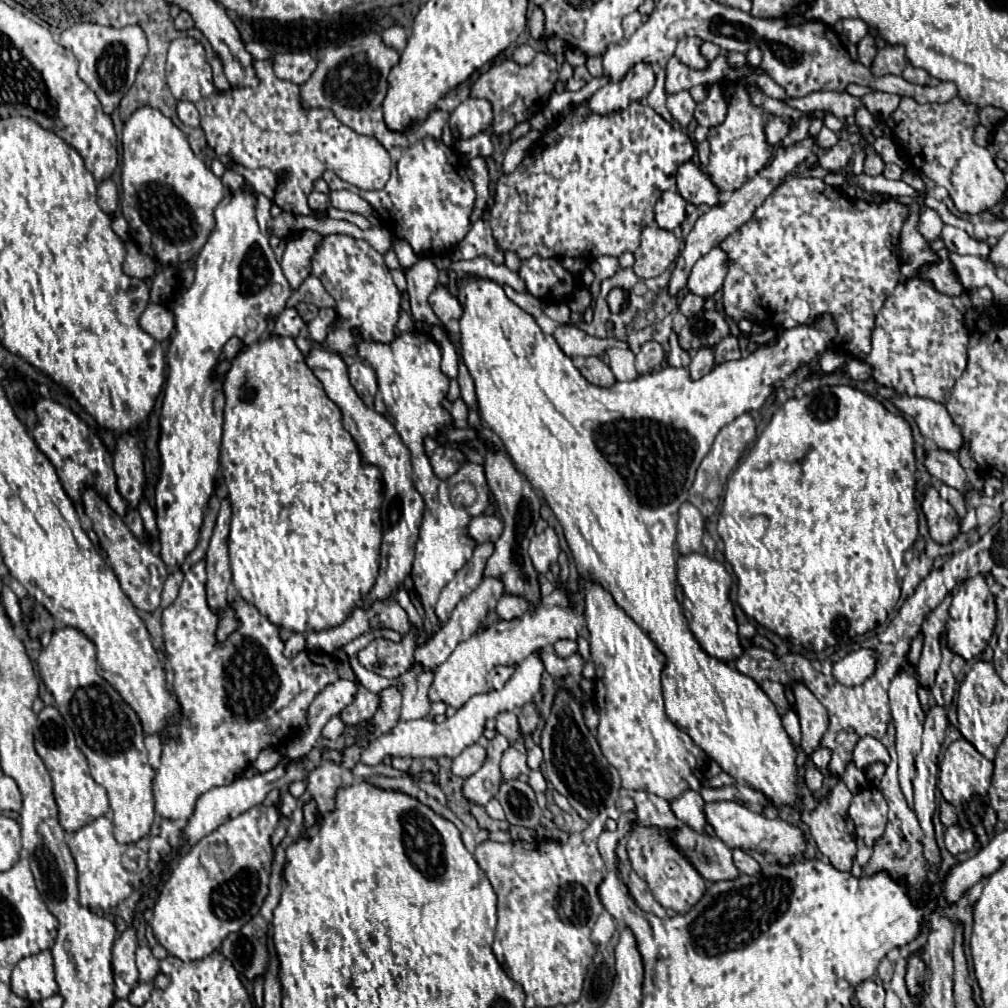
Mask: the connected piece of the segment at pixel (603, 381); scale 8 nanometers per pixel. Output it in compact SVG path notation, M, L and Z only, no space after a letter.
M587 357L585 365L581 367L581 375L599 387L611 387L615 383L615 375L611 373L609 365L605 365L599 357Z

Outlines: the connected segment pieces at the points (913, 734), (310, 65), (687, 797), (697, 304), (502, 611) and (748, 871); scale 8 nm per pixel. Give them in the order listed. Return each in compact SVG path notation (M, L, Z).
M905 665L903 671L891 681L889 687L889 699L891 699L891 715L893 715L893 723L897 729L897 737L895 737L895 747L897 747L897 755L899 755L899 781L901 781L901 791L905 793L905 801L909 801L909 805L913 805L913 777L915 777L915 757L921 751L921 721L925 721L925 713L919 705L917 699L917 673L915 667Z
M277 53L273 55L273 69L279 79L303 85L317 69L317 61L309 53Z
M685 791L679 799L671 801L671 809L689 827L693 827L699 833L703 831L703 827L705 827L707 821L705 821L705 801L703 801L701 793L697 793L697 791Z
M687 293L687 295L683 297L681 305L679 305L679 311L681 311L683 315L691 317L691 313L701 311L703 305L705 305L705 299L703 299L703 297L697 297L697 295L693 295L693 293Z
M505 593L497 607L495 607L495 613L499 615L499 619L515 619L519 615L523 615L525 611L529 611L529 601L525 601L525 597L517 597L517 595L509 595Z
M735 849L733 851L733 861L735 861L735 867L745 873L745 875L753 875L753 873L759 873L761 871L761 865L747 853L743 853L741 849Z

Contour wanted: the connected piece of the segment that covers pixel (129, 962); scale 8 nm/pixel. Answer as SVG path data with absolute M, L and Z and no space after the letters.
M133 923L113 945L113 977L115 977L115 997L127 999L127 995L137 987L137 967L135 967L135 949L137 935Z

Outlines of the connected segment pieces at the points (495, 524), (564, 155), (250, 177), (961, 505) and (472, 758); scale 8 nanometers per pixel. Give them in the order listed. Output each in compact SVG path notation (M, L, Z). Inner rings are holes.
M479 515L479 517L473 517L471 519L467 533L477 543L495 541L503 533L503 521L497 519L497 517L491 517L491 515Z
M637 101L627 109L607 115L593 113L587 103L577 105L561 121L543 131L539 143L513 173L501 175L495 207L491 209L491 229L497 247L505 253L515 251L519 259L533 255L541 259L563 259L563 255L591 259L601 255L619 257L625 251L635 251L641 231L655 225L655 203L665 191L677 189L677 169L693 155L695 145L683 131Z
M232 160L230 169L239 173L248 180L258 193L263 193L270 200L274 198L277 187L277 176L267 168L258 168L250 170Z
M941 485L941 487L939 487L939 493L947 497L947 501L953 505L953 509L957 511L957 515L963 519L963 517L965 517L965 511L967 511L965 497L963 497L957 489L951 489L951 487L947 487L947 485Z
M475 743L467 747L457 759L453 759L453 773L457 777L469 777L477 769L481 769L481 765L485 763L485 757L487 757L487 751L479 743Z

